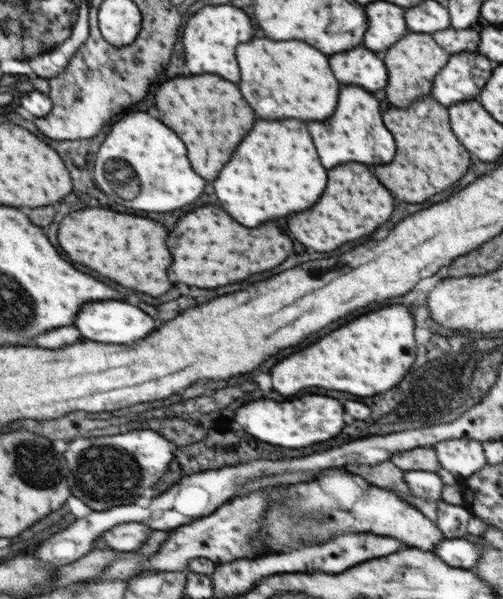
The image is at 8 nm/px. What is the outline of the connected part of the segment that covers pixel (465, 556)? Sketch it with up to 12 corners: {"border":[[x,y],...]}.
{"border":[[445,539],[434,551],[449,566],[472,570],[481,545]]}

